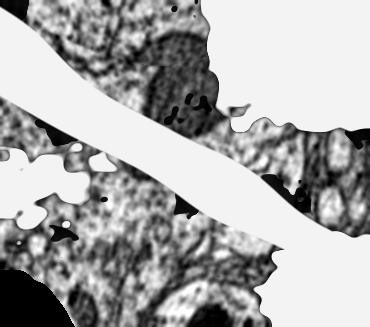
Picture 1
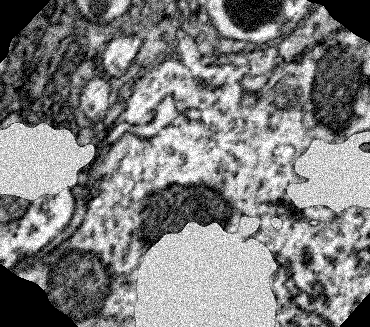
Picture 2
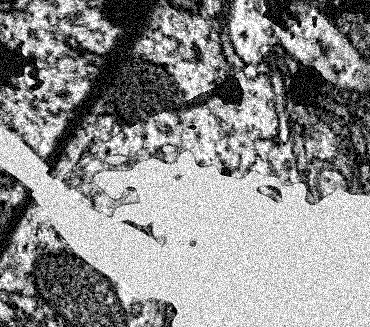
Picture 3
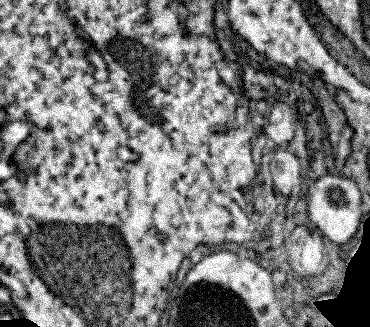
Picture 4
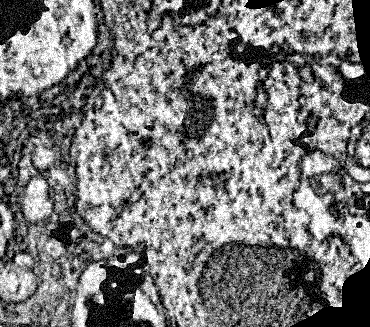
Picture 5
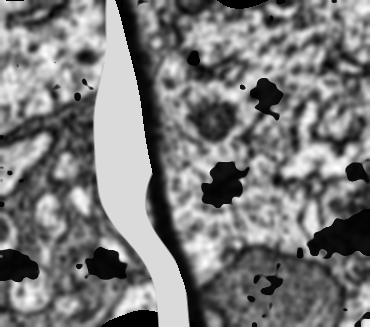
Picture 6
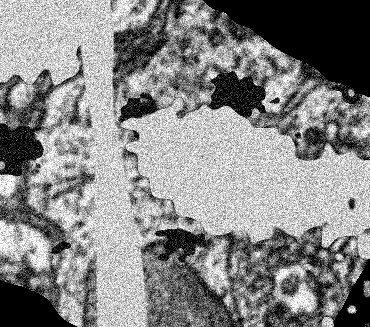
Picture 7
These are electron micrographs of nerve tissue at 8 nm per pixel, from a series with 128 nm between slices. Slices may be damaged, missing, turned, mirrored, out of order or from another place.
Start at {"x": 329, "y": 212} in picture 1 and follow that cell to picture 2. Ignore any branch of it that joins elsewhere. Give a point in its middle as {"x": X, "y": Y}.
{"x": 120, "y": 53}

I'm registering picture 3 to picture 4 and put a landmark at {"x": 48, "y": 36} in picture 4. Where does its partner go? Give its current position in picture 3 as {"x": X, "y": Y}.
{"x": 50, "y": 74}

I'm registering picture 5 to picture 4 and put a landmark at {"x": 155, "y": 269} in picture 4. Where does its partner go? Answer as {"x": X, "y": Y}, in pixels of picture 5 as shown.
{"x": 187, "y": 298}

